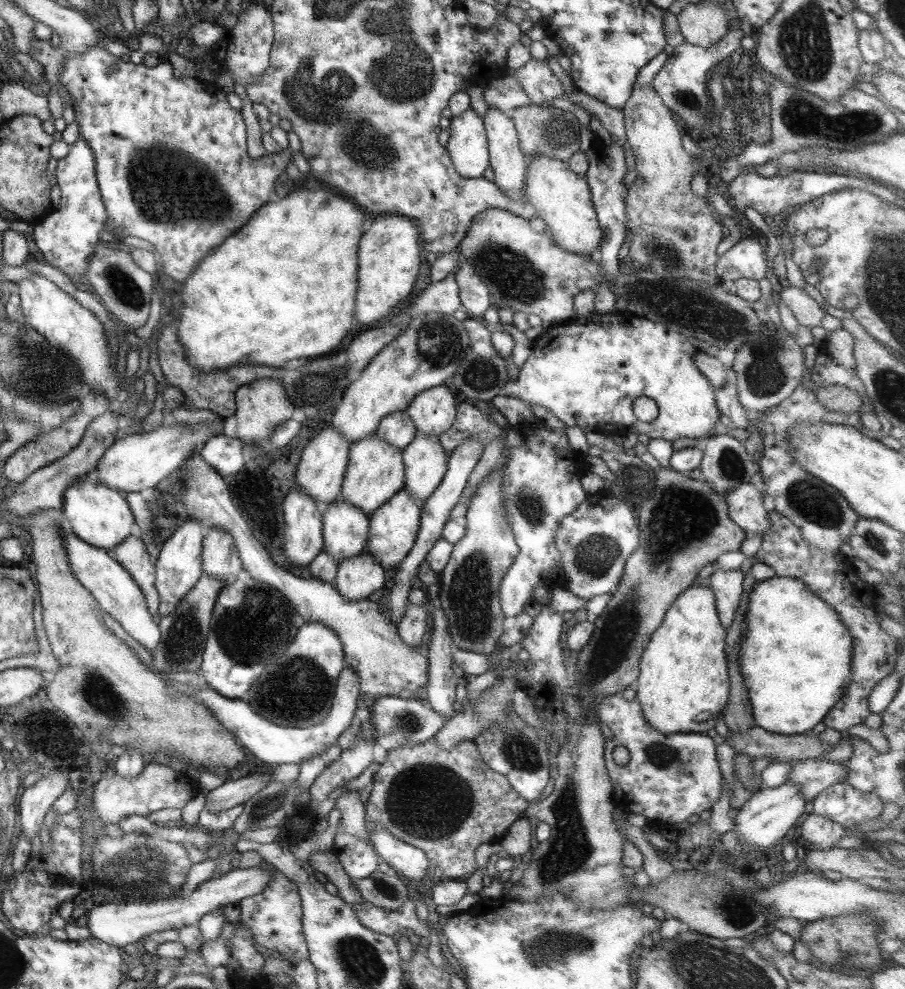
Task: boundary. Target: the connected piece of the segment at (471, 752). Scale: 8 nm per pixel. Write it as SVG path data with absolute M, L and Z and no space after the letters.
M435 738L391 748L385 760L375 768L369 788L363 818L366 828L383 826L400 842L422 850L427 860L435 862L435 868L445 880L460 880L473 874L477 868L475 849L485 843L500 843L511 823L524 817L528 806L503 775L483 762L473 740L462 740L447 750L439 748Z

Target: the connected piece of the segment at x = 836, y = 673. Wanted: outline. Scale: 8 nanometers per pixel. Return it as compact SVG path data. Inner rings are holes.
M774 577L757 581L749 592L739 643L739 672L754 726L781 735L806 734L840 700L851 682L852 643L835 610L814 596L798 579Z

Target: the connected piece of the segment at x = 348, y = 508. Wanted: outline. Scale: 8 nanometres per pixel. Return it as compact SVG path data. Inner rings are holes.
M335 500L321 508L322 512L322 552L328 555L338 566L344 559L362 554L369 532L369 516L363 510L351 505L351 502Z

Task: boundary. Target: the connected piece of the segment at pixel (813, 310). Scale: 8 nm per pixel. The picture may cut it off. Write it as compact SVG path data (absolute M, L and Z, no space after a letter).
M784 284L777 296L778 301L783 302L791 310L798 324L806 327L820 325L824 315L823 310L803 289Z

